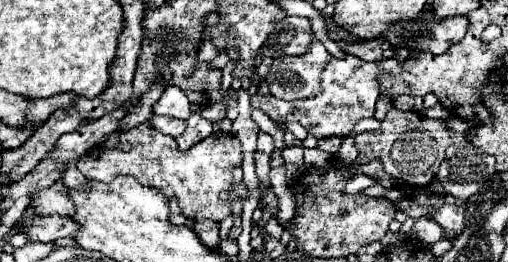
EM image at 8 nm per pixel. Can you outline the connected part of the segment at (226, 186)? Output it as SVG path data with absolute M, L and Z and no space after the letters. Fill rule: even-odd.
M143 123L123 133L121 141L129 143L129 149L103 149L101 145L93 147L83 157L83 161L77 163L79 171L89 175L89 179L99 179L107 183L113 181L115 175L131 175L141 185L157 189L167 199L175 197L181 207L181 213L187 219L195 219L195 221L199 219L223 221L227 215L231 215L231 205L235 199L245 201L249 197L249 189L243 185L243 181L233 183L231 171L235 167L241 167L243 151L241 151L241 141L231 133L209 135L191 149L181 151L173 137L163 135L161 131ZM225 193L229 195L223 197Z

